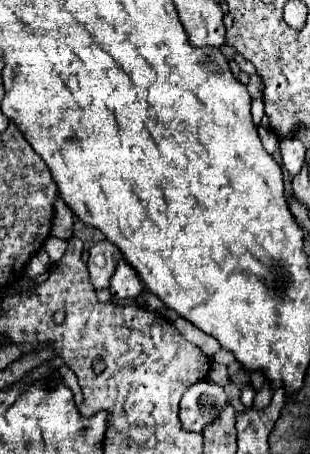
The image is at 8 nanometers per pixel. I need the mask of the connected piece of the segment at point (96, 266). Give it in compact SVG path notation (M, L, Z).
M107 240L91 246L91 256L87 260L87 266L89 266L91 282L97 290L109 288L109 280L117 268L119 260L121 260L121 254L117 252L117 246L109 244Z

